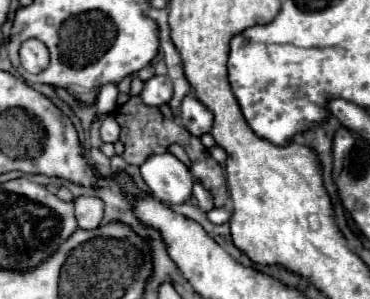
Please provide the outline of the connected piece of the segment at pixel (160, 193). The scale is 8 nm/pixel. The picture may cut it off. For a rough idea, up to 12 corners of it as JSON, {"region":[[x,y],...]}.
{"region":[[149,155],[139,169],[159,201],[191,197],[191,171],[175,155]]}

